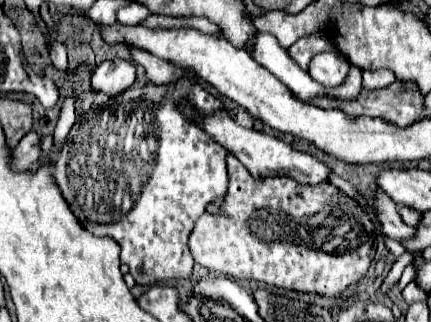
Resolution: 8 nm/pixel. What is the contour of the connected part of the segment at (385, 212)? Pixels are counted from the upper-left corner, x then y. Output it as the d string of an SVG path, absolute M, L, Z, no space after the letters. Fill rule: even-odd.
M377 190L375 196L373 196L373 202L375 202L375 208L377 208L377 214L379 214L379 222L383 226L383 232L389 236L389 238L395 238L395 240L403 240L403 236L411 236L411 232L415 232L415 228L407 226L397 208L395 208L395 202L383 192L383 190Z

